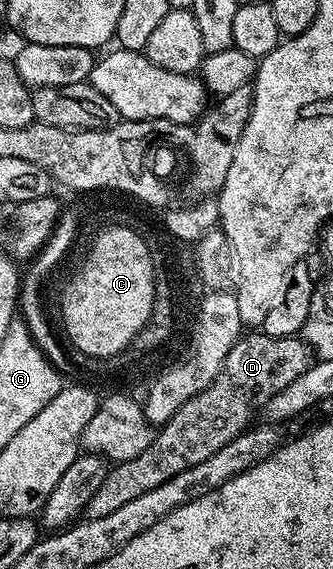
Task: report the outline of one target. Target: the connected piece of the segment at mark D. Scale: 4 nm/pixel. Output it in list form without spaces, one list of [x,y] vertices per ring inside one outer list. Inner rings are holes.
[[[263,331],[246,332],[231,347],[219,375],[199,395],[187,399],[170,421],[160,426],[159,432],[145,450],[139,451],[135,459],[114,464],[100,484],[98,491],[87,503],[84,520],[103,519],[111,511],[119,511],[123,503],[131,503],[143,491],[167,483],[179,471],[203,463],[203,459],[215,455],[219,447],[231,443],[240,433],[250,428],[253,416],[264,410],[265,404],[283,387],[295,383],[303,371],[313,364],[315,354],[300,336],[269,337]],[[250,420],[250,421],[249,421]]]

